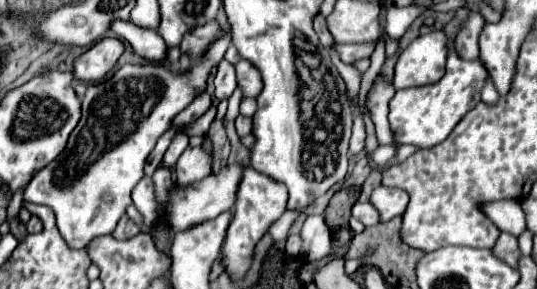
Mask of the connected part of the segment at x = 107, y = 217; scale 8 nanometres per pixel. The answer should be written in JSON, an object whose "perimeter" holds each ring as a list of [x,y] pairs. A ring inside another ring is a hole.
{"perimeter":[[[224,33],[222,39],[218,39],[216,43],[212,43],[212,47],[208,47],[208,53],[202,57],[202,61],[192,65],[184,75],[174,75],[162,65],[142,65],[142,67],[124,65],[104,83],[96,83],[88,87],[82,101],[82,119],[76,125],[76,129],[70,133],[66,149],[50,165],[38,171],[24,191],[24,201],[46,205],[56,213],[60,235],[64,237],[70,249],[82,249],[94,237],[108,235],[114,231],[120,217],[126,215],[126,207],[132,205],[132,197],[130,197],[132,189],[144,177],[144,167],[148,155],[156,147],[156,141],[160,139],[162,133],[170,129],[174,117],[192,103],[194,95],[206,89],[208,73],[222,59],[228,45],[230,45],[230,35]]]}

